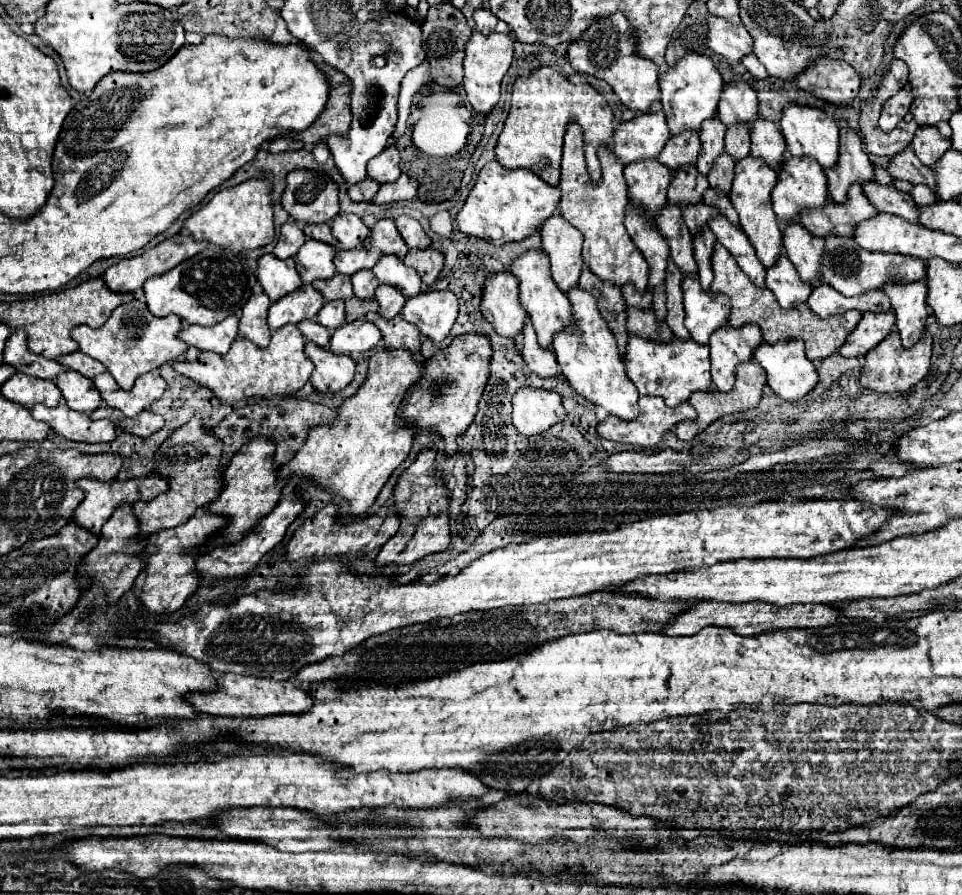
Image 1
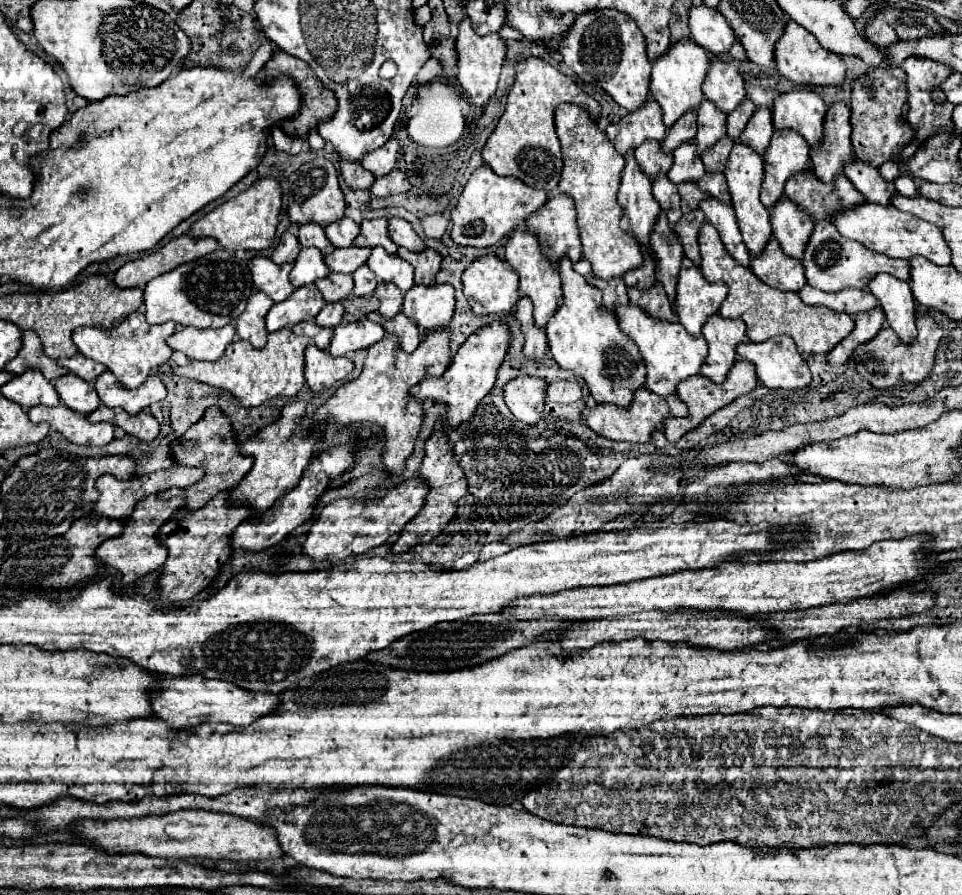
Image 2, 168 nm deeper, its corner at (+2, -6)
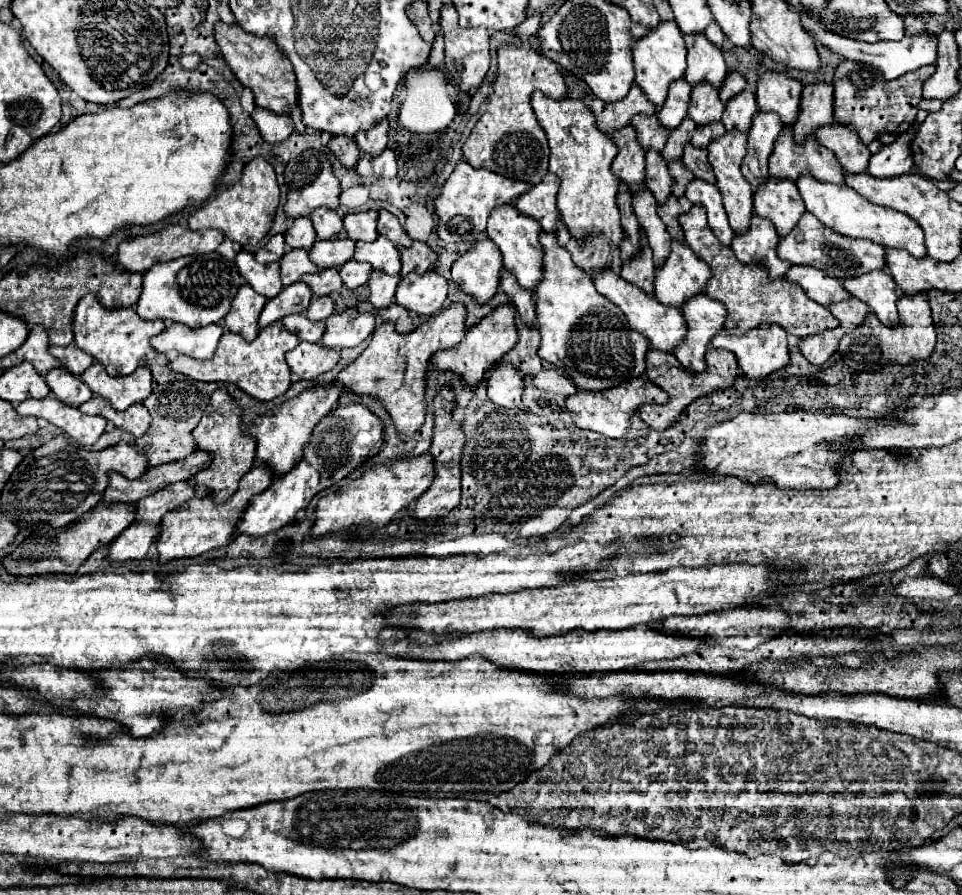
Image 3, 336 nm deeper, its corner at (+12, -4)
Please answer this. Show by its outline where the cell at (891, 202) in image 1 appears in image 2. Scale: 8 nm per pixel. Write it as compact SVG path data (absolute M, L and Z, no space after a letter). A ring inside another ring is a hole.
M856 157L854 161L850 161L850 165L846 165L844 175L866 197L866 201L872 201L878 205L890 205L890 195L896 193L894 183L882 179L880 171L874 169L874 165L862 165L862 161L858 161Z

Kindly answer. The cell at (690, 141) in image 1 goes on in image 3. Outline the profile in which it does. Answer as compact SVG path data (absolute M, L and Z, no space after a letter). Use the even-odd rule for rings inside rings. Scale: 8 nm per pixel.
M680 79L680 83L672 83L672 91L668 91L668 99L664 107L660 107L656 113L660 125L666 127L668 131L674 131L686 117L688 103L690 103L690 91L692 87L688 87L684 79Z

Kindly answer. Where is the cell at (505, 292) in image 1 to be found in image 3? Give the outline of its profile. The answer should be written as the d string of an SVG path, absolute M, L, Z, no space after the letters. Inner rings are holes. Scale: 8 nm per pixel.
M490 239L478 241L452 265L452 281L480 305L488 303L500 287L502 255Z

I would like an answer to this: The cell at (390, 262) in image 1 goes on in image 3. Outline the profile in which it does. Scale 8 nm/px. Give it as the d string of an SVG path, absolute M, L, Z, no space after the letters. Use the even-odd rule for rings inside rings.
M378 237L372 243L358 241L354 259L360 263L370 263L376 271L384 271L386 275L400 275L398 249L384 237Z

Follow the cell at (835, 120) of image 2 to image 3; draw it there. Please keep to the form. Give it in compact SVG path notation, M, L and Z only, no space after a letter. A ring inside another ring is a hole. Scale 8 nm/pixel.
M826 83L804 87L804 99L800 109L800 119L792 127L794 141L804 145L808 135L814 135L820 127L830 127L834 123L834 87Z

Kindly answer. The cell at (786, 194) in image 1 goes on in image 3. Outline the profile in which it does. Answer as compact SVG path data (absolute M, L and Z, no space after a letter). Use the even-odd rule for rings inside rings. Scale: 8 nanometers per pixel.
M762 111L756 113L748 133L748 155L742 161L742 175L748 179L752 189L758 189L768 181L768 157L772 155L774 143L782 131L784 123L780 123L778 115L764 115ZM750 163L758 163L758 177L754 177Z

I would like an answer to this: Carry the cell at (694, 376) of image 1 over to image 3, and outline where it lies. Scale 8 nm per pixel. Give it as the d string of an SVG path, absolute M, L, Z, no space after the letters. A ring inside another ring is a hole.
M604 271L600 275L594 275L592 281L594 281L596 291L600 295L604 295L616 307L620 307L620 311L626 315L626 319L630 323L630 329L648 339L650 349L672 353L680 345L680 341L684 341L684 337L688 335L688 325L686 325L686 321L682 317L682 311L676 311L674 307L660 307L660 303L656 303L654 297L644 295L644 291L640 291L638 287L632 287L620 275Z

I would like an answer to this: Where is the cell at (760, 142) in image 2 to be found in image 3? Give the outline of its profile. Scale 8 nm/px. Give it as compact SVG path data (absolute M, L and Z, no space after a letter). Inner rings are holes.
M746 89L740 95L736 95L736 99L726 103L722 123L724 123L726 131L748 133L748 129L752 127L752 117L756 113L758 113L758 107L756 107L754 93L750 89Z

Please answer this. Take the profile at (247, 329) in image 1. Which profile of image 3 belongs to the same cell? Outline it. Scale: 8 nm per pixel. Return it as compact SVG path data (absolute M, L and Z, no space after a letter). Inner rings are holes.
M242 285L236 299L232 301L230 313L224 317L226 327L232 333L238 333L244 341L254 341L260 327L258 327L258 315L266 305L266 297L256 293L250 285Z

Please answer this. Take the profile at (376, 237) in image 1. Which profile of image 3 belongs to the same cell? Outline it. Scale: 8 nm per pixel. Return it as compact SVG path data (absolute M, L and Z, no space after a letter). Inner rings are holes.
M362 211L362 213L350 213L344 217L344 231L340 239L352 239L352 241L376 241L376 211Z

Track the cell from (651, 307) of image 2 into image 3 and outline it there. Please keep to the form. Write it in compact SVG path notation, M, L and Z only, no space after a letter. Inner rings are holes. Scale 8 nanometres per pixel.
M642 235L642 251L638 257L630 259L622 265L620 277L624 277L628 283L640 287L646 295L654 295L654 263L652 263L652 251Z

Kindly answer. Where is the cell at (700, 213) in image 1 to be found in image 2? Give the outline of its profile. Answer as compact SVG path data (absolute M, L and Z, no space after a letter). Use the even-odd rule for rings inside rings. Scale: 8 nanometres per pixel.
M678 185L678 191L680 191L680 197L682 197L682 213L696 209L698 203L708 197L708 193L698 189L698 185Z

